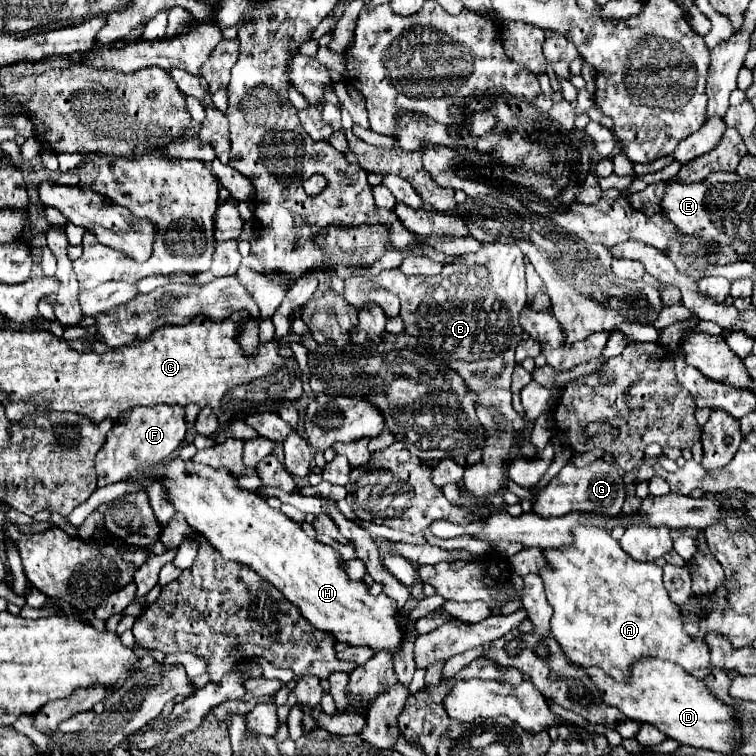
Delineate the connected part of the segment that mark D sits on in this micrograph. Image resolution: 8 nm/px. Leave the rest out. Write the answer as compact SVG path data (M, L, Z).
M643 659L637 663L637 667L633 667L633 679L627 683L609 679L603 671L597 669L587 669L587 675L601 689L605 703L615 705L625 717L633 721L655 725L661 733L681 745L733 755L745 743L743 721L735 707L723 703L705 679L695 679L677 663Z

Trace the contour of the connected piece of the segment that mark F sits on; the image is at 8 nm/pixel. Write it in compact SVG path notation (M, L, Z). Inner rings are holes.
M155 405L155 407L139 407L129 411L127 419L115 425L115 429L109 431L105 447L95 457L95 473L97 473L97 485L109 485L117 483L121 479L129 479L139 475L139 471L153 469L161 465L167 457L175 453L175 449L181 445L187 425L185 425L185 411L183 407L165 407L165 405Z

